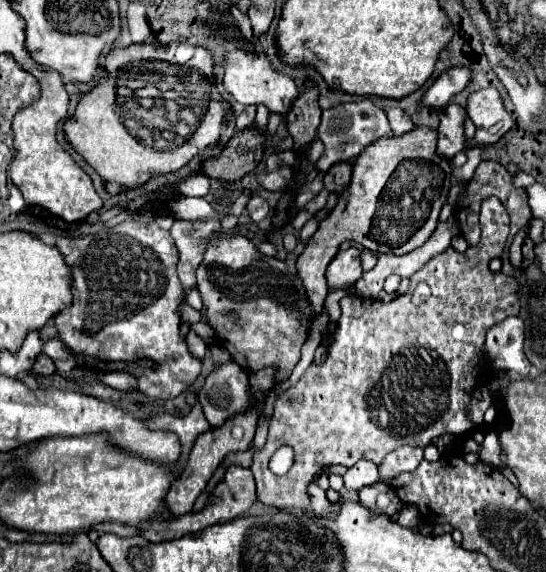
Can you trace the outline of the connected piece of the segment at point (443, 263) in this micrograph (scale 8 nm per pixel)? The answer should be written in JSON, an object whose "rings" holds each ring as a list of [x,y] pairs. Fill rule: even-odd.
{"rings":[[[499,198],[483,200],[479,226],[481,240],[477,246],[469,246],[467,252],[457,252],[449,246],[445,252],[433,256],[411,276],[409,292],[393,302],[369,300],[351,294],[339,302],[341,316],[331,336],[325,362],[321,366],[309,366],[297,384],[277,396],[267,442],[261,450],[253,450],[251,472],[257,484],[257,498],[263,504],[277,508],[277,500],[281,498],[281,508],[309,508],[307,484],[327,466],[341,464],[351,468],[359,460],[379,464],[387,452],[399,446],[425,448],[433,438],[443,434],[457,436],[475,428],[467,416],[467,404],[477,380],[475,372],[485,362],[485,334],[493,324],[519,314],[517,280],[489,270],[489,260],[501,256],[509,234],[509,216]],[[419,282],[427,282],[431,286],[431,296],[421,306],[413,306],[411,292]],[[283,444],[289,444],[295,450],[295,462],[289,474],[275,476],[267,464],[273,452]]]}

